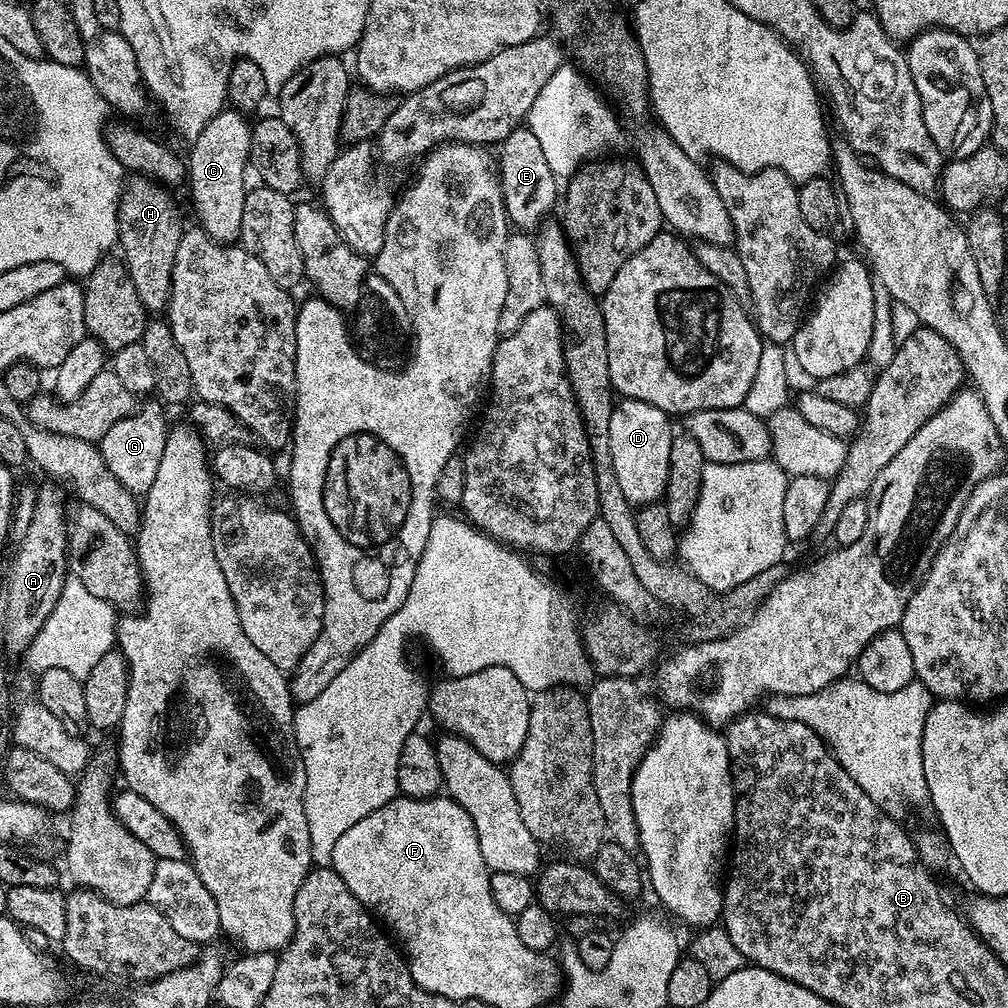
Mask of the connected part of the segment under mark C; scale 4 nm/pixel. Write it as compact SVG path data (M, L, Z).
M225 110L220 112L198 134L196 140L191 141L192 148L186 155L187 187L192 187L192 204L196 207L196 216L199 227L212 240L229 246L235 245L240 239L242 230L242 206L244 205L244 171L249 171L250 157L252 155L252 124L249 117L243 112Z

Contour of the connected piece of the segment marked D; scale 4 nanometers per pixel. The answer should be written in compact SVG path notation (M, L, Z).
M621 399L610 414L610 458L614 458L614 474L622 485L622 494L633 506L655 504L666 490L666 474L670 462L670 446L674 429L669 413L650 406L650 402Z

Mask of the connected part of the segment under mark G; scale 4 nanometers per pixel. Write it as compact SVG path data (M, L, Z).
M159 403L156 404L148 404L145 408L137 407L132 415L122 418L122 422L114 422L114 426L110 426L110 430L106 430L106 434L98 441L102 458L110 473L114 474L114 478L126 490L135 494L147 494L150 486L154 486L163 451L168 445L170 423L164 417L165 409Z

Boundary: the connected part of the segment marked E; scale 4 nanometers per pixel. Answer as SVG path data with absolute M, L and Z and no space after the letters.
M527 126L516 128L498 146L498 175L508 223L513 229L532 234L549 219L552 207L558 204L558 177L546 163L542 145Z

